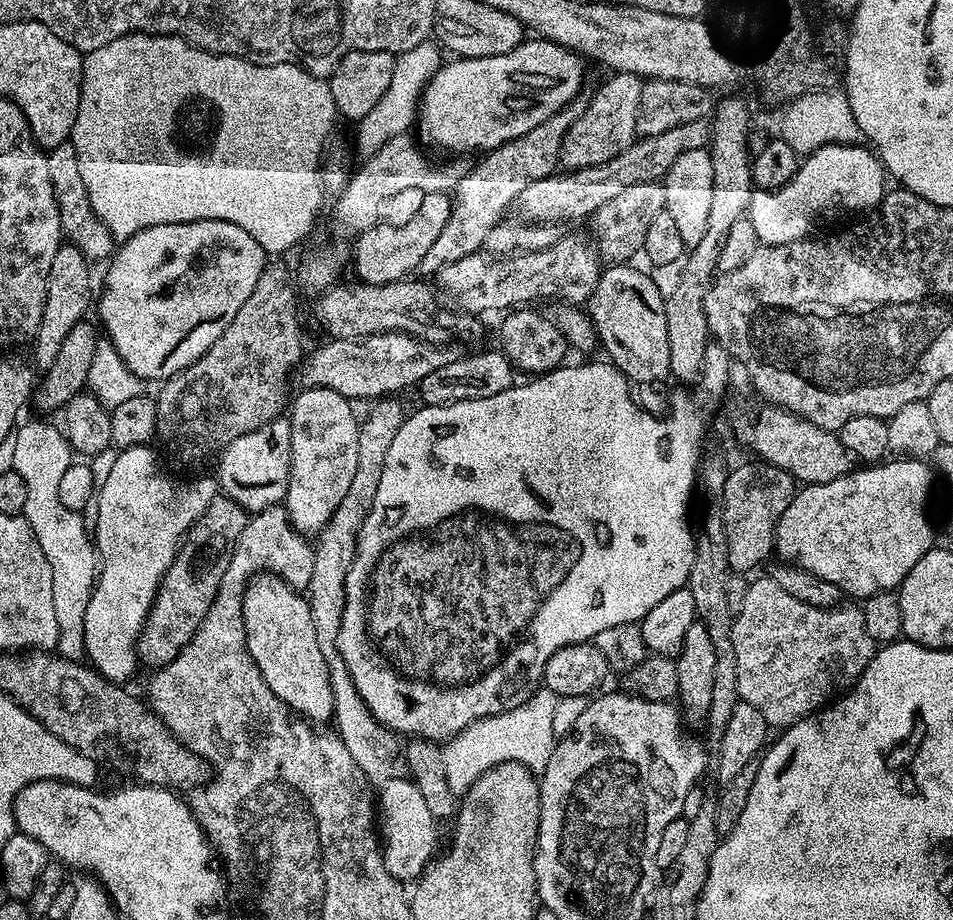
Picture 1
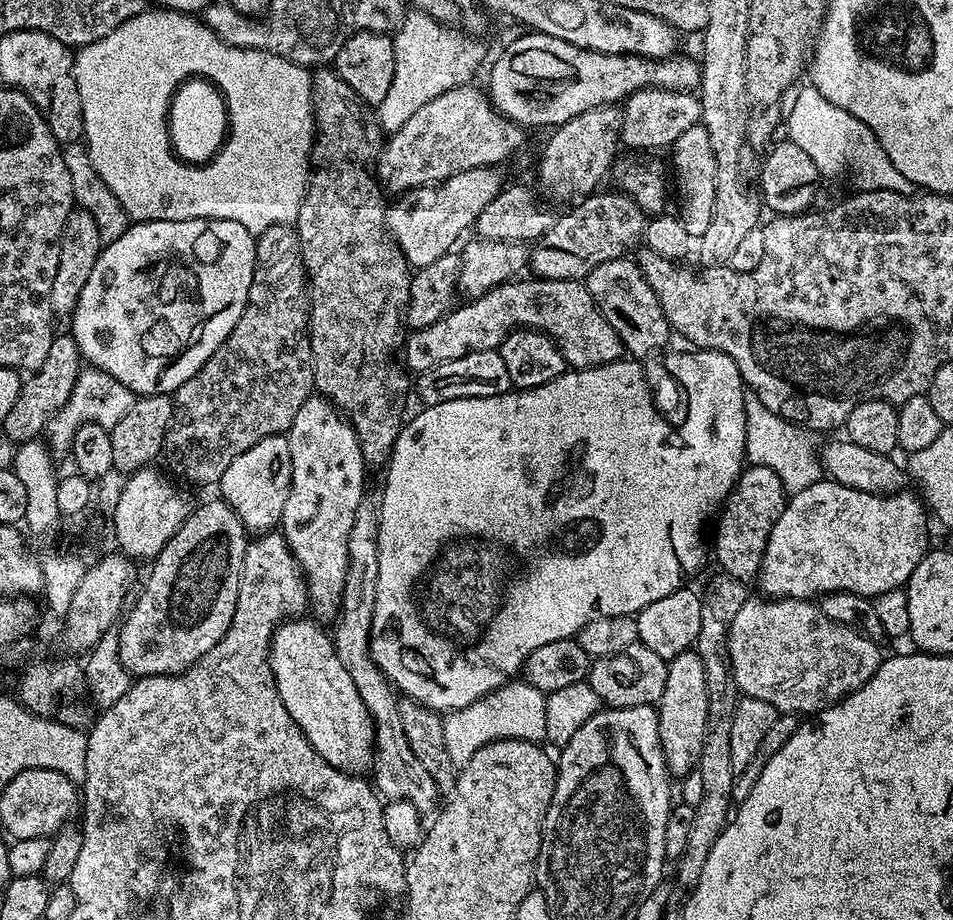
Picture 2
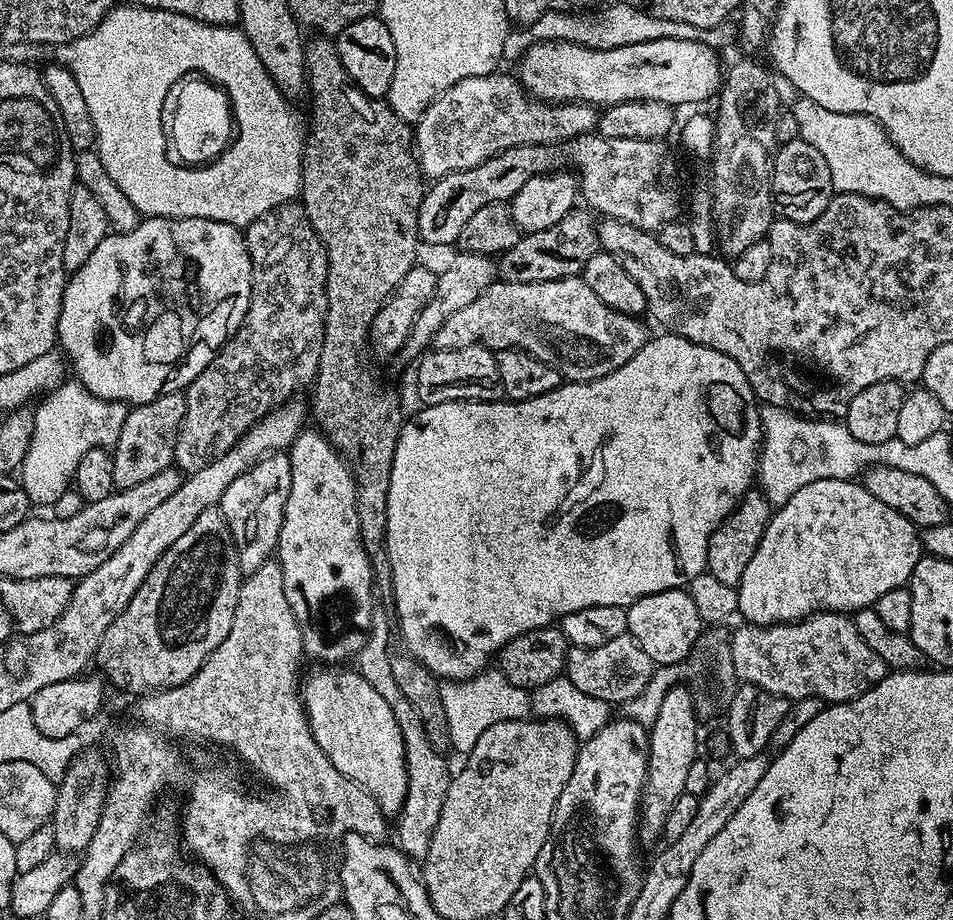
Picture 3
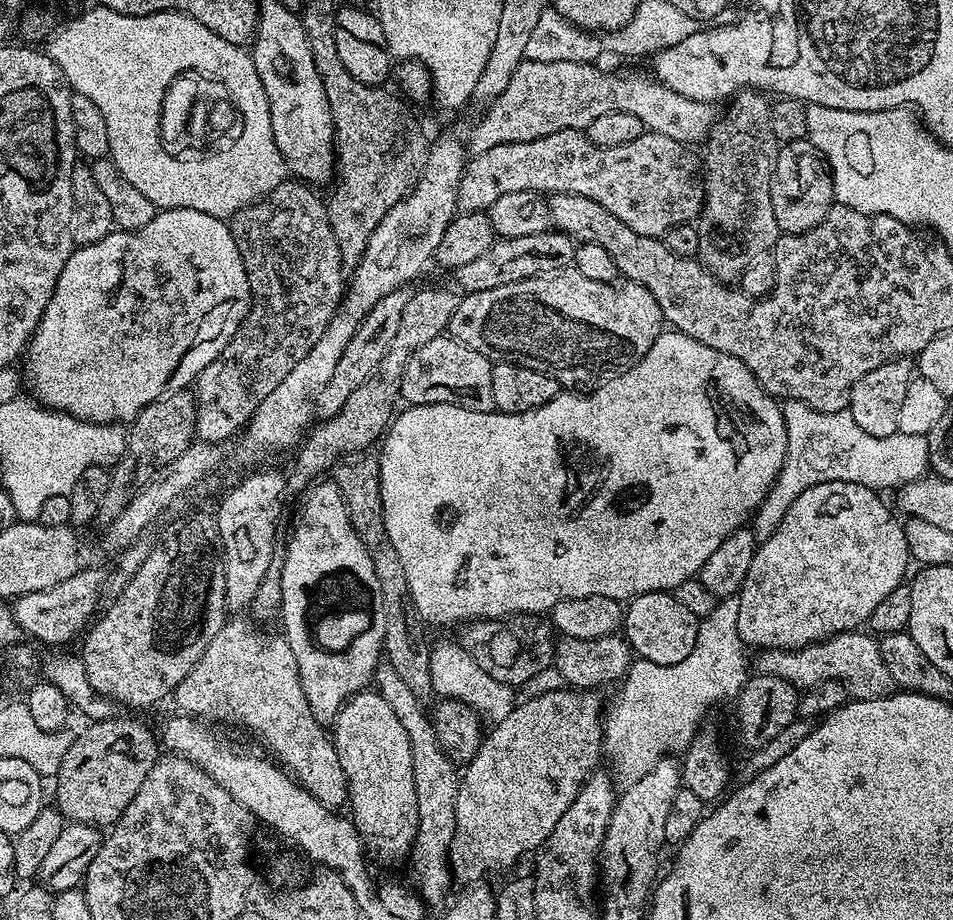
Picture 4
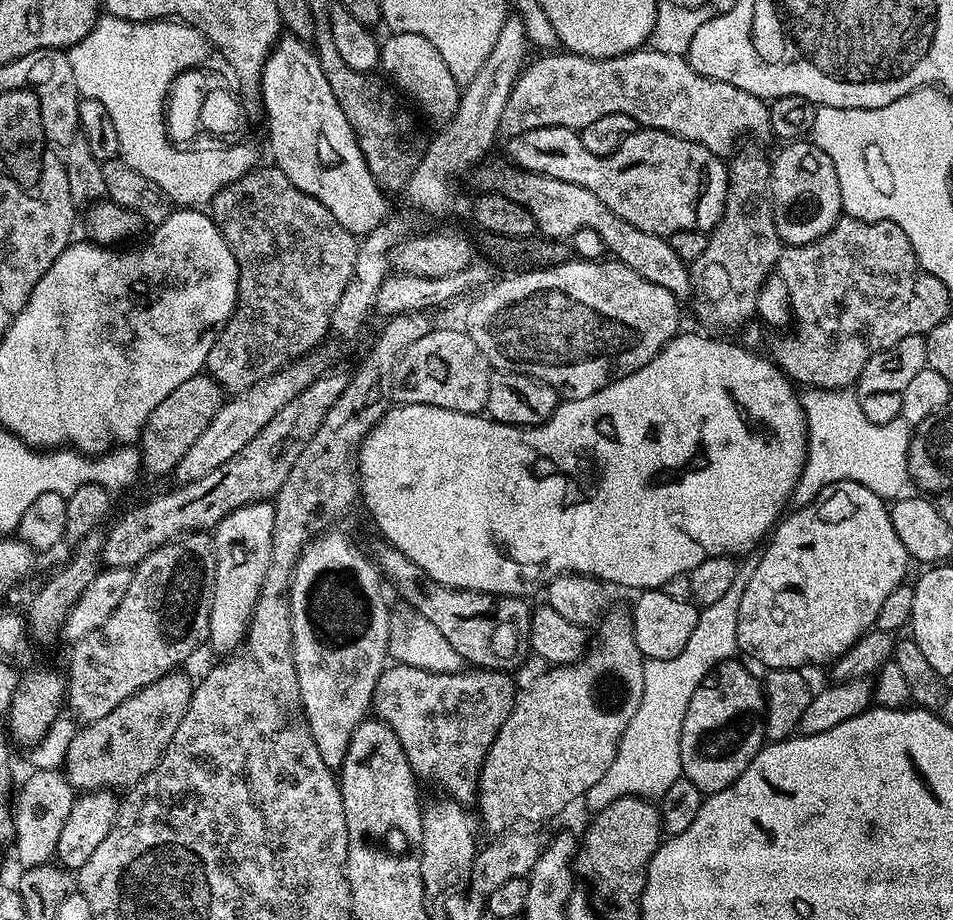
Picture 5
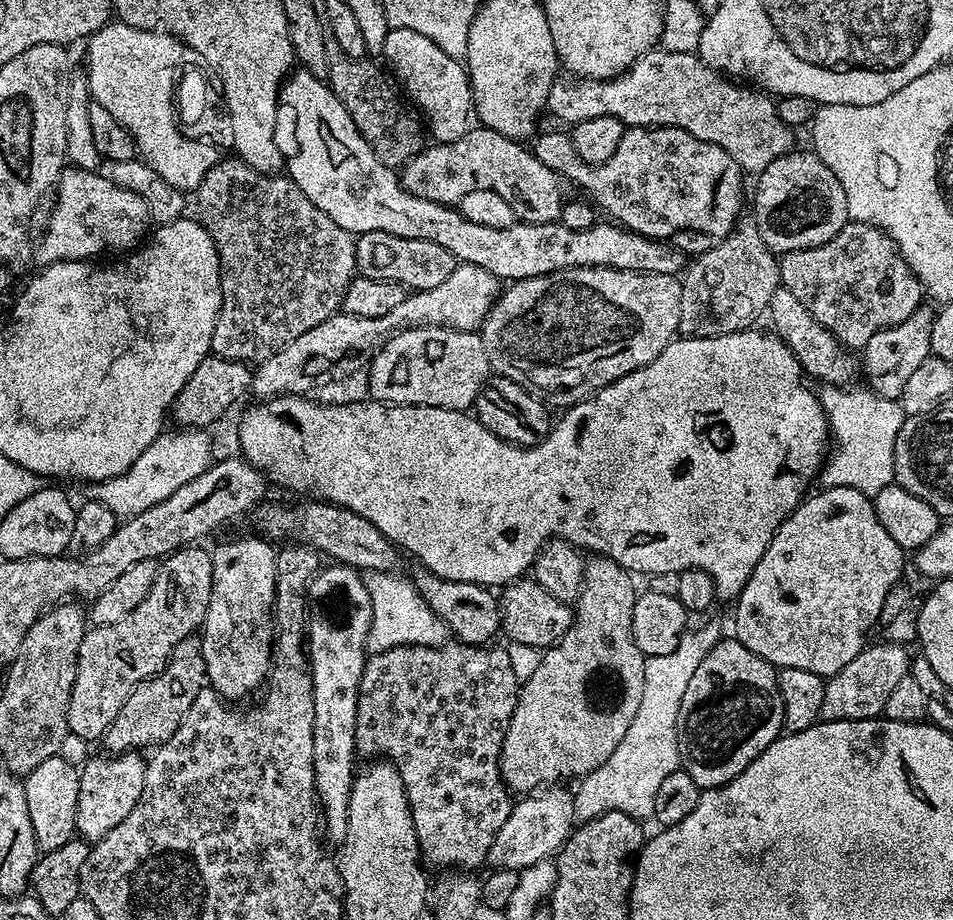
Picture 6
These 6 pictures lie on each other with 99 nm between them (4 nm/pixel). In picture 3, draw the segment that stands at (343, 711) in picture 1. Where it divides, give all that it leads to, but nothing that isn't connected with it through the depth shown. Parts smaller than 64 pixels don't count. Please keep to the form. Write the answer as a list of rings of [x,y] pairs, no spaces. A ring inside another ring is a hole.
[[[373,631],[368,640],[362,646],[358,657],[358,671],[386,702],[390,702],[390,710],[394,710],[394,718],[402,732],[402,742],[404,743],[404,757],[406,758],[405,772],[408,775],[408,785],[405,790],[404,805],[400,807],[398,819],[394,824],[395,843],[401,852],[409,858],[422,858],[430,844],[430,838],[434,834],[434,826],[438,824],[438,818],[442,814],[442,802],[446,798],[446,790],[450,779],[448,764],[445,757],[437,752],[434,746],[426,738],[422,730],[422,722],[418,722],[418,714],[414,714],[414,706],[398,690],[398,682],[394,682],[394,674],[390,670],[390,662],[393,653],[388,652],[388,636],[384,632]]]

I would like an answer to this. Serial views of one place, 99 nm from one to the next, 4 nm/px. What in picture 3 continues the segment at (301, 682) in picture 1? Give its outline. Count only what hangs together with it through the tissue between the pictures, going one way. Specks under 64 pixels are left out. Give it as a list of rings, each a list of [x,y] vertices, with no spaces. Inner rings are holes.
[[[328,666],[320,671],[324,672],[314,673],[302,684],[304,710],[308,713],[312,737],[318,742],[318,746],[322,746],[326,758],[334,762],[336,769],[374,797],[385,817],[395,817],[404,805],[408,775],[405,772],[402,732],[394,718],[394,710],[390,710],[390,702],[386,702],[386,698],[382,698],[382,694],[378,694],[378,690],[374,690],[374,686],[370,686],[370,682],[366,682],[366,678],[362,678],[359,671],[352,669],[351,672],[348,666]]]

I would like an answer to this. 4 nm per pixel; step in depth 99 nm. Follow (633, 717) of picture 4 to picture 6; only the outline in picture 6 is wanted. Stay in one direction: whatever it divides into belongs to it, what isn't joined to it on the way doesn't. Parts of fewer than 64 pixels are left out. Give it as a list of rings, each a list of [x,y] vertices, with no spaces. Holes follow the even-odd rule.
[[[716,624],[694,628],[685,630],[678,646],[670,650],[670,654],[645,659],[642,702],[638,705],[638,714],[634,714],[634,722],[630,722],[630,730],[626,730],[622,742],[618,742],[614,754],[610,754],[598,770],[579,781],[580,789],[574,792],[577,821],[593,820],[607,812],[621,812],[637,818],[652,816],[654,797],[658,795],[663,780],[681,767],[678,729],[682,694],[686,694],[686,686],[690,686],[690,678],[694,678],[694,670],[698,670],[702,658],[706,658],[706,654],[710,654],[722,638]]]

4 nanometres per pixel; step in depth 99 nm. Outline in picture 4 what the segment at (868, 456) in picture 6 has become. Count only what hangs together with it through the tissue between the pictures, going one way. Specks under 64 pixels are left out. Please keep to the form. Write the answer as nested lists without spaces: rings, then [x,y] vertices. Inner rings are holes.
[[[783,401],[784,421],[786,422],[786,458],[782,470],[768,492],[768,497],[756,509],[750,527],[757,545],[766,542],[774,530],[786,518],[786,510],[798,502],[802,490],[818,486],[822,482],[854,482],[867,488],[899,490],[903,484],[914,482],[929,475],[928,441],[925,437],[899,431],[886,438],[874,438],[866,434],[849,412],[819,412],[806,402]]]

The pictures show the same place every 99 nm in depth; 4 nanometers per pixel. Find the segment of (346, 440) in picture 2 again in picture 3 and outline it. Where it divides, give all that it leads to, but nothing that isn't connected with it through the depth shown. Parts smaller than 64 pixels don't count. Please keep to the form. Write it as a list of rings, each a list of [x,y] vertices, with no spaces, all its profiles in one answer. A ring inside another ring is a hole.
[[[319,430],[301,432],[299,438],[292,443],[287,458],[292,471],[290,494],[286,498],[280,537],[275,551],[282,566],[286,600],[290,602],[294,618],[302,630],[304,656],[307,659],[321,660],[321,665],[324,666],[340,666],[348,662],[351,656],[352,659],[359,657],[373,627],[372,563],[368,560],[358,526],[356,483],[344,457]]]

